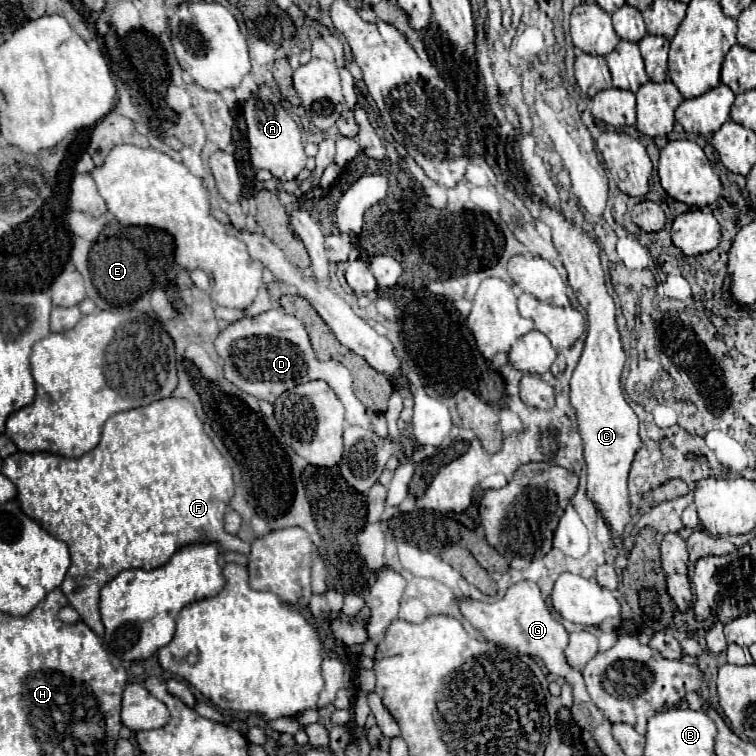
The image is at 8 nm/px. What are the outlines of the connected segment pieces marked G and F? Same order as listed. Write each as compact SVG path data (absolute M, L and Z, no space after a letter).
M520 581L520 583L512 585L506 591L506 595L496 603L480 603L480 601L466 599L466 601L458 601L458 605L460 605L460 611L464 613L464 617L488 641L506 645L510 649L516 649L516 651L532 655L532 657L540 657L544 661L544 665L548 667L548 671L554 675L566 677L572 671L572 667L564 659L564 649L568 645L568 631L552 615L552 611L548 609L536 583Z
M168 397L146 407L112 415L104 425L98 447L76 459L66 459L46 451L16 451L4 461L2 473L16 485L22 511L30 519L36 519L50 535L68 545L72 565L60 589L70 605L80 613L82 621L92 627L98 637L104 635L100 591L120 571L134 567L156 569L166 563L176 549L204 539L220 543L222 551L238 551L244 555L250 551L250 543L244 543L224 531L222 515L234 495L232 469L206 435L204 425L196 415L196 407L188 399Z

